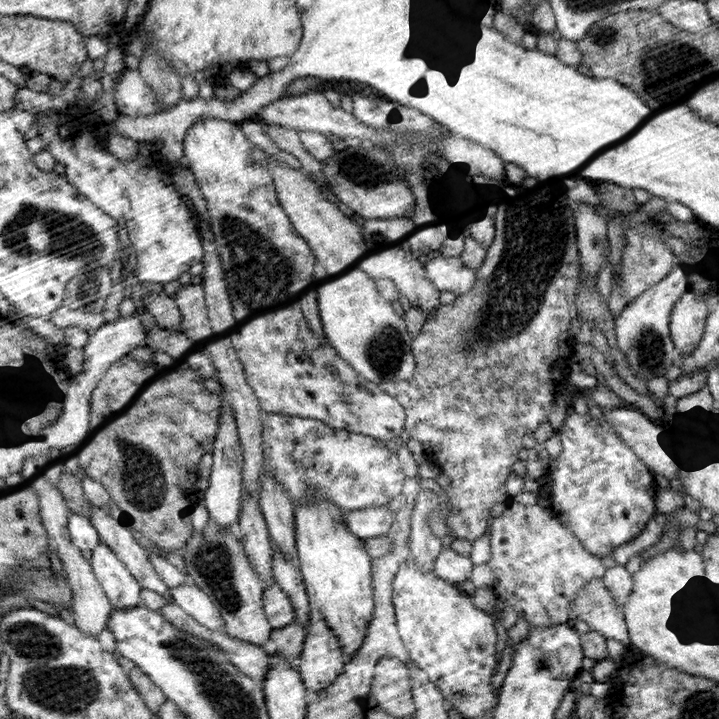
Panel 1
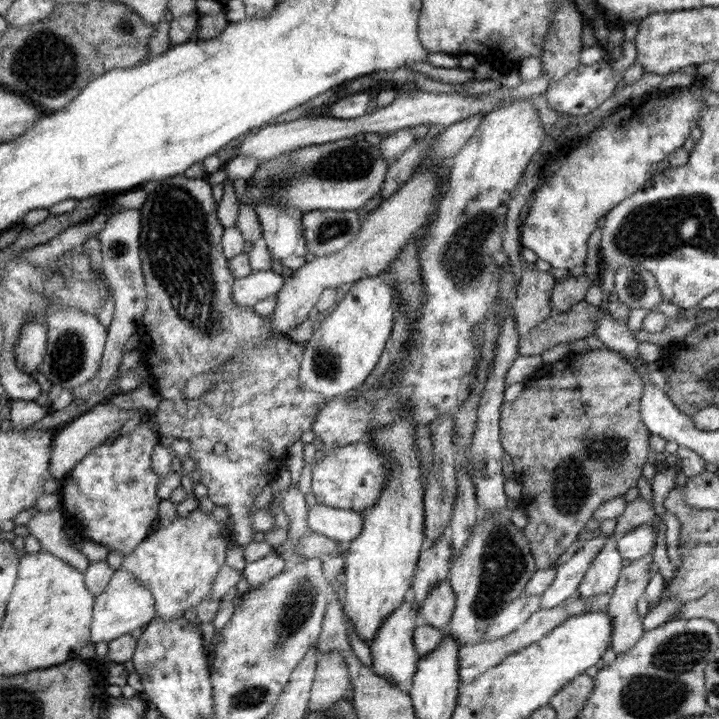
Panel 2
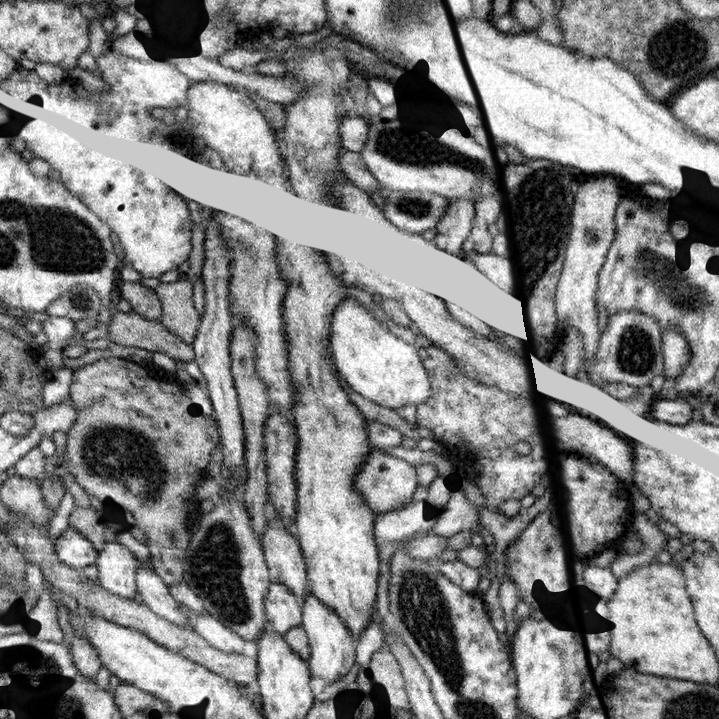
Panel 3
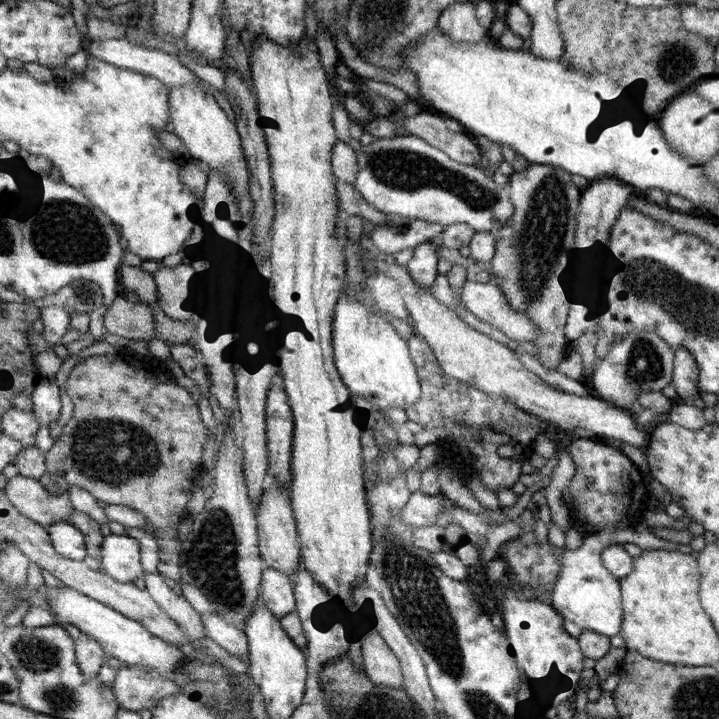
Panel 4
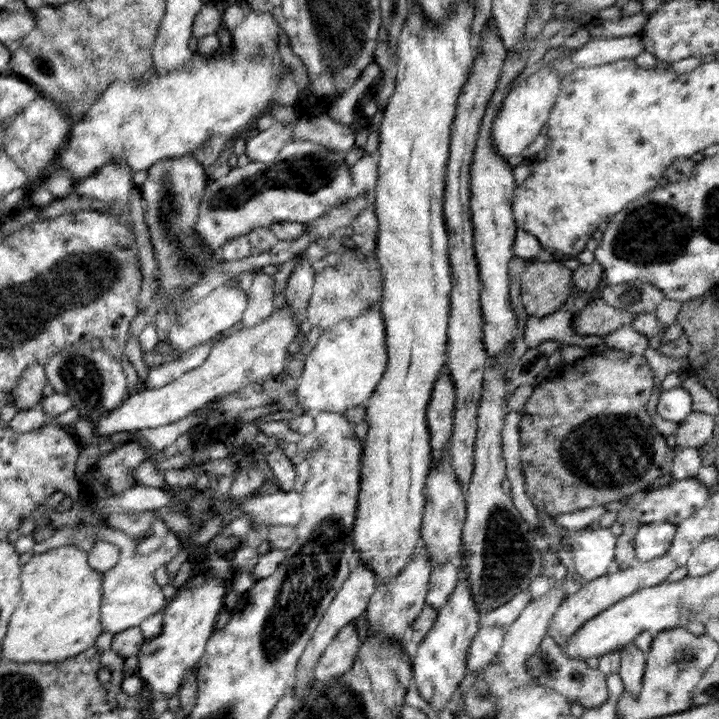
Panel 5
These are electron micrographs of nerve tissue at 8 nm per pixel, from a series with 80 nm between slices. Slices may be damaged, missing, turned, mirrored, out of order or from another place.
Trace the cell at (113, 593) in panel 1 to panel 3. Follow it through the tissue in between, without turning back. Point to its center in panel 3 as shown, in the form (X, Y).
(117, 569)

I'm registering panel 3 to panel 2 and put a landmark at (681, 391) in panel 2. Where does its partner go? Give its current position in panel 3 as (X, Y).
(39, 393)

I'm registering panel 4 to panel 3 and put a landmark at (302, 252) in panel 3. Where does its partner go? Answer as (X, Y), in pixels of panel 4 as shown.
(302, 236)

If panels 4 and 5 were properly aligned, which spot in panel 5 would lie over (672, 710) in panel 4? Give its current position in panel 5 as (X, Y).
(46, 710)

